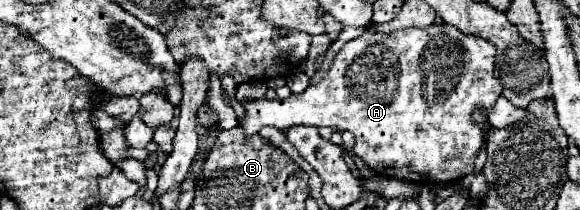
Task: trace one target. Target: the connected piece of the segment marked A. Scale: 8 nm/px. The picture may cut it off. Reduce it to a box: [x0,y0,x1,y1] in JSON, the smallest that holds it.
[240,24,502,182]

